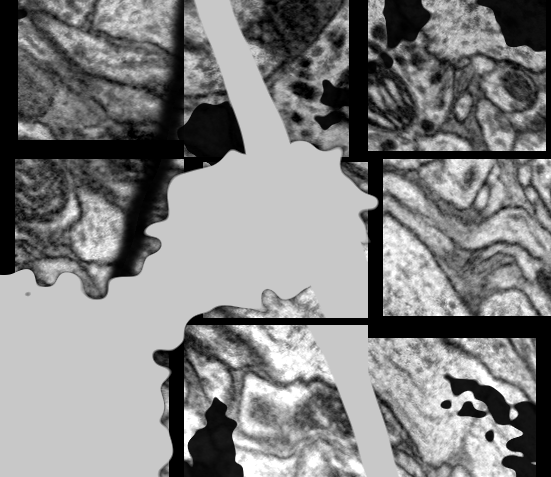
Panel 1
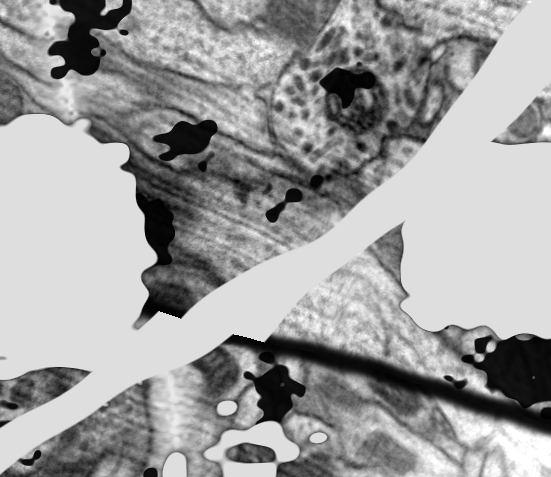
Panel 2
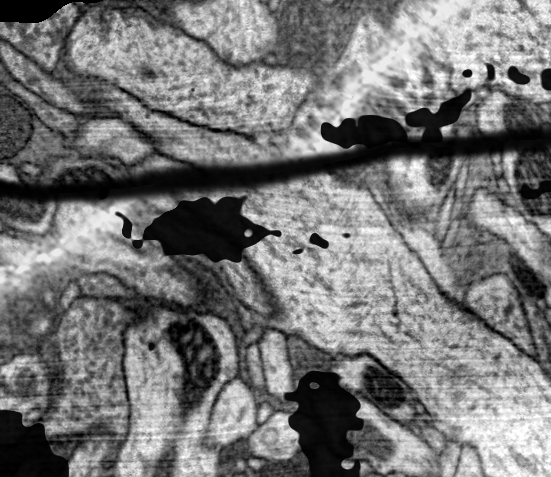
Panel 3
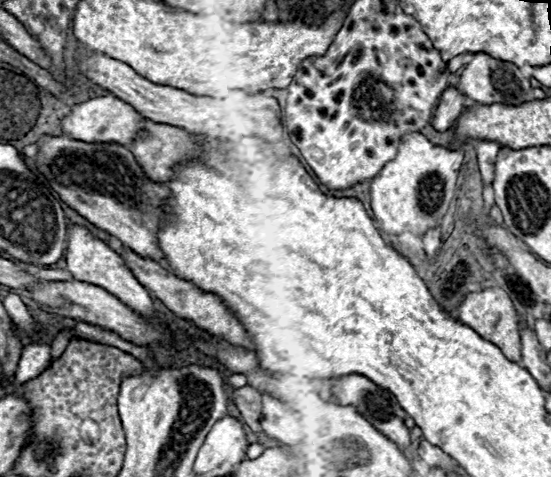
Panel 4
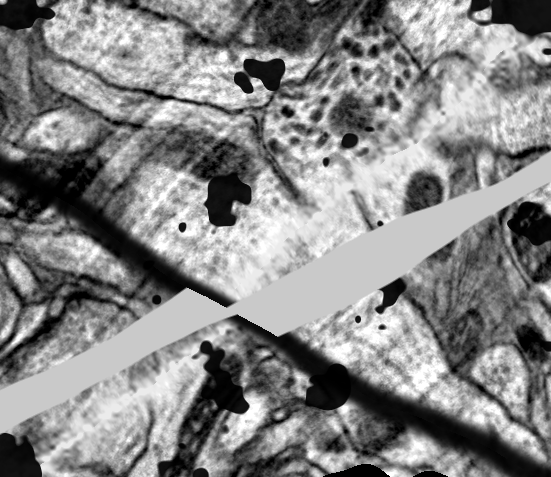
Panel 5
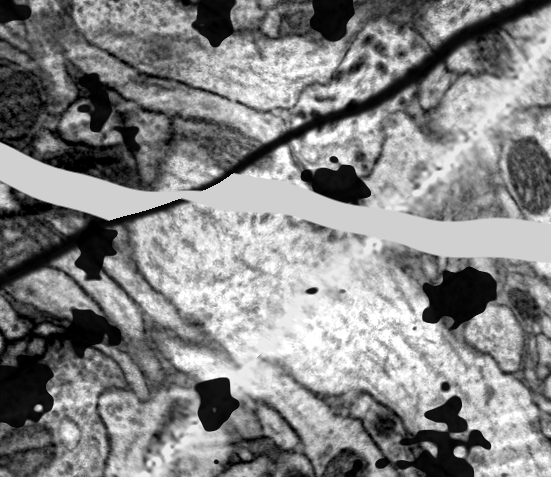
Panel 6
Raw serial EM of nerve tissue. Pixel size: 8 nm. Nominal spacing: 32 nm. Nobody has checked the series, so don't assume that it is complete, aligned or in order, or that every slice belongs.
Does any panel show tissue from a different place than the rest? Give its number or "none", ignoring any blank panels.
none

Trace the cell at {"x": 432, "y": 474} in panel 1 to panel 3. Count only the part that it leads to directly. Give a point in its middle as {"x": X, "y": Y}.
{"x": 447, "y": 465}

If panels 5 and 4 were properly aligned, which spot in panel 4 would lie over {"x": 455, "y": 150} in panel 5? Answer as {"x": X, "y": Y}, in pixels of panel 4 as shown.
{"x": 459, "y": 148}

